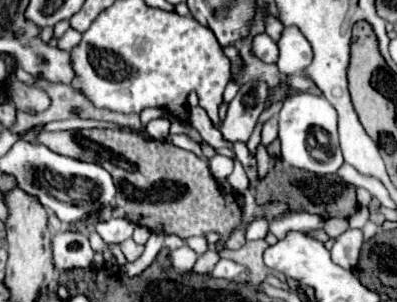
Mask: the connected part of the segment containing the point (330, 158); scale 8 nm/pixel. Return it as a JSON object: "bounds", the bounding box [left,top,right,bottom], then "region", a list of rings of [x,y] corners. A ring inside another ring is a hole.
{"bounds":[279,93,343,175],"region":[[[299,93],[285,99],[279,113],[281,157],[291,167],[311,171],[317,175],[337,173],[343,165],[343,155],[337,139],[337,113],[323,95]]]}

